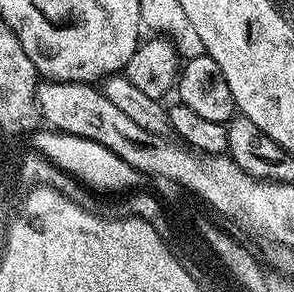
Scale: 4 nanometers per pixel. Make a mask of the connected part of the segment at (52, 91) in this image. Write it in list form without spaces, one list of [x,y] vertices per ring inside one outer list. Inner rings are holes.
[[[42,81],[37,87],[37,109],[52,129],[103,144],[103,148],[115,152],[119,160],[131,164],[131,168],[140,170],[142,175],[173,178],[177,170],[181,170],[177,178],[186,186],[189,194],[204,195],[221,210],[238,215],[241,222],[249,222],[258,235],[262,235],[264,230],[273,230],[273,182],[245,174],[243,168],[235,165],[228,156],[198,157],[180,141],[168,142],[170,139],[164,134],[152,134],[147,132],[147,128],[139,128],[139,124],[135,124],[135,120],[128,118],[120,108],[115,108],[115,104],[111,104],[111,100],[107,100],[96,85]]]

